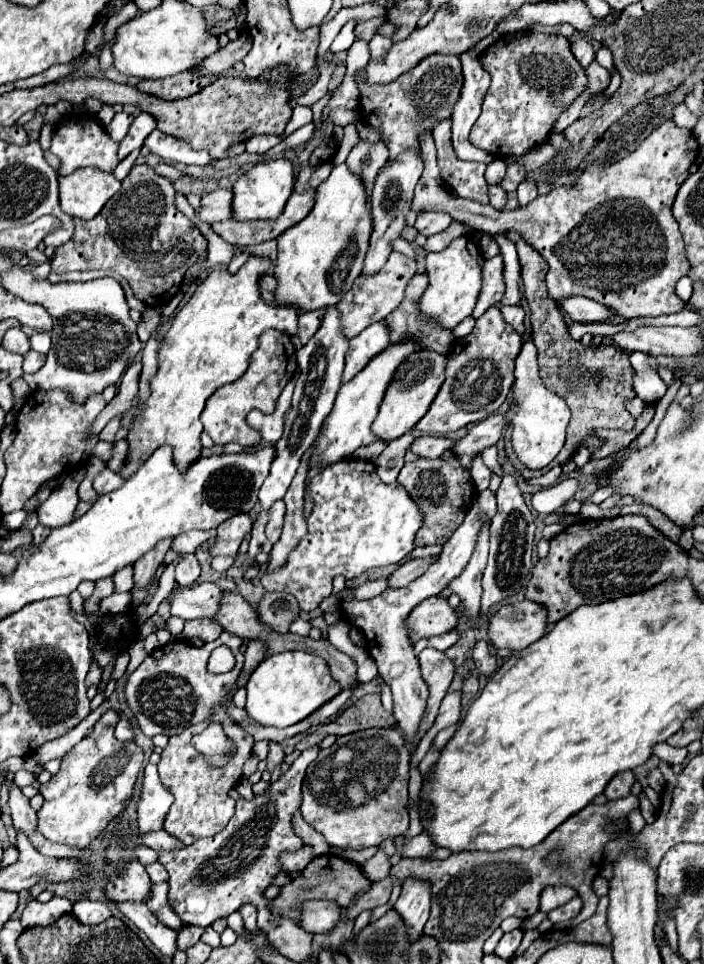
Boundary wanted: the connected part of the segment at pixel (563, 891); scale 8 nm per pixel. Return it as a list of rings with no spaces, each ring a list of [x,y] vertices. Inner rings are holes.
[[[547,886],[541,892],[541,912],[551,912],[553,908],[565,904],[575,896],[575,890],[569,886]]]

